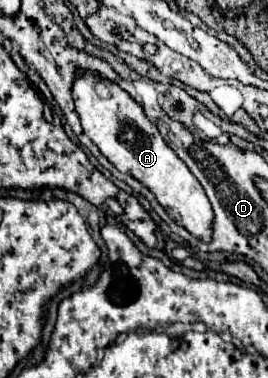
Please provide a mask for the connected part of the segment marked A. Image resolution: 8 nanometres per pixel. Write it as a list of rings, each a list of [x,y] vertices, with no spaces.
[[[86,73],[86,75],[78,75],[74,87],[72,87],[72,95],[74,95],[74,103],[76,103],[76,113],[82,121],[82,127],[86,131],[86,135],[96,143],[96,147],[100,149],[100,153],[120,171],[126,175],[132,175],[134,179],[138,179],[144,187],[150,189],[150,193],[156,197],[156,201],[166,209],[168,215],[174,215],[174,221],[178,221],[178,225],[182,225],[186,231],[190,231],[196,239],[210,243],[212,239],[212,227],[214,227],[214,211],[212,205],[200,185],[200,181],[192,175],[192,171],[186,167],[186,163],[166,145],[166,141],[160,137],[160,131],[156,129],[154,123],[150,123],[142,111],[142,107],[126,93],[122,91],[118,85],[100,79],[98,75]]]

